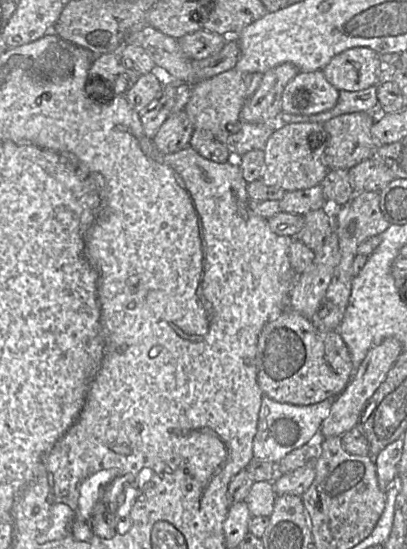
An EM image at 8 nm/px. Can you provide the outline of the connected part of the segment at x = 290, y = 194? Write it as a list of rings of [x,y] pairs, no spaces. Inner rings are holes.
[[[320,185],[294,191],[286,191],[284,197],[279,201],[282,212],[305,215],[306,213],[328,207]]]

